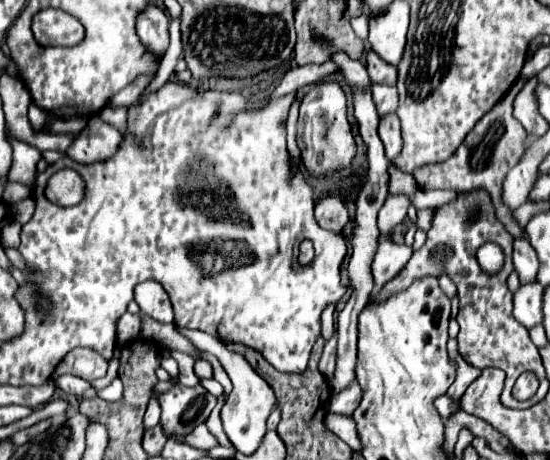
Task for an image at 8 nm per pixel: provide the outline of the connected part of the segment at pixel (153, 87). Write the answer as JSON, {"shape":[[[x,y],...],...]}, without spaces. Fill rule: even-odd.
{"shape":[[[181,17],[171,20],[169,27],[169,47],[160,63],[155,79],[145,88],[145,91],[139,98],[139,103],[141,103],[145,93],[151,93],[162,87],[175,71],[175,67],[183,53],[180,24]]]}

